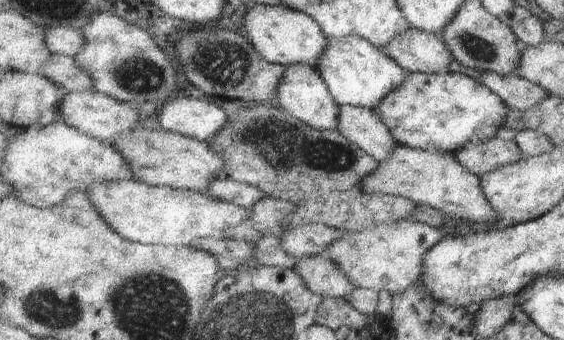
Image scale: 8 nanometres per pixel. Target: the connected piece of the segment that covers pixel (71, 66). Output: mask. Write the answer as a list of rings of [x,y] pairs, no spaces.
[[[53,54],[50,60],[43,64],[39,74],[65,88],[67,92],[82,92],[95,87],[91,76],[79,69],[75,58],[66,55]]]

